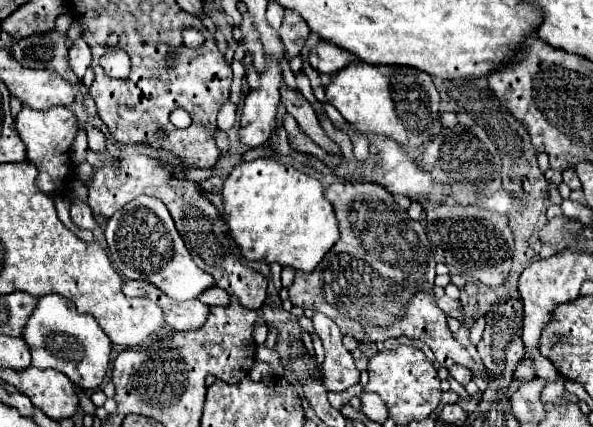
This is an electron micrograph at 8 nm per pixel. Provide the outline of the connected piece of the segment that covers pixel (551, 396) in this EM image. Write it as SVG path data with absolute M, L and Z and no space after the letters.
M555 380L549 382L543 392L541 392L541 400L543 402L557 402L557 400L567 400L567 392L563 388L563 380Z

